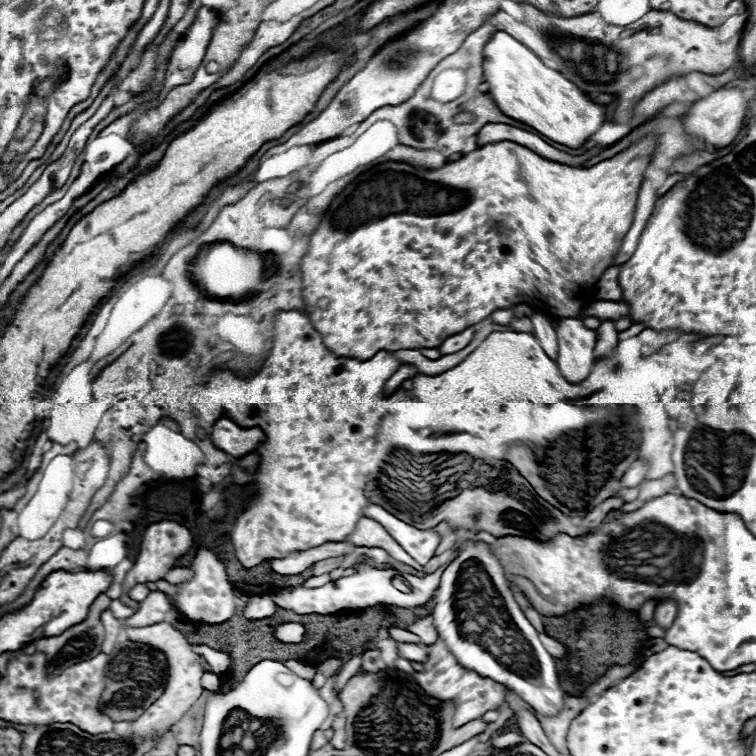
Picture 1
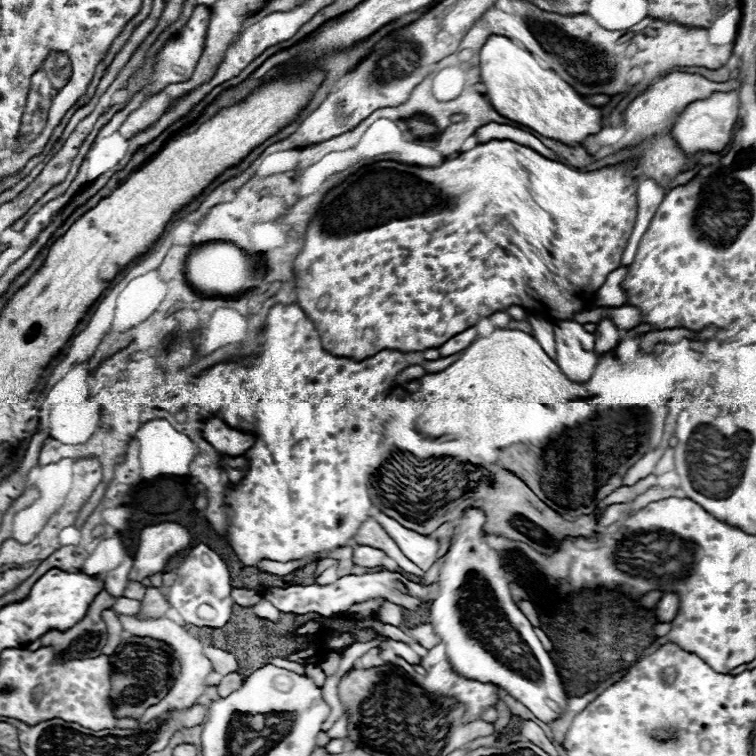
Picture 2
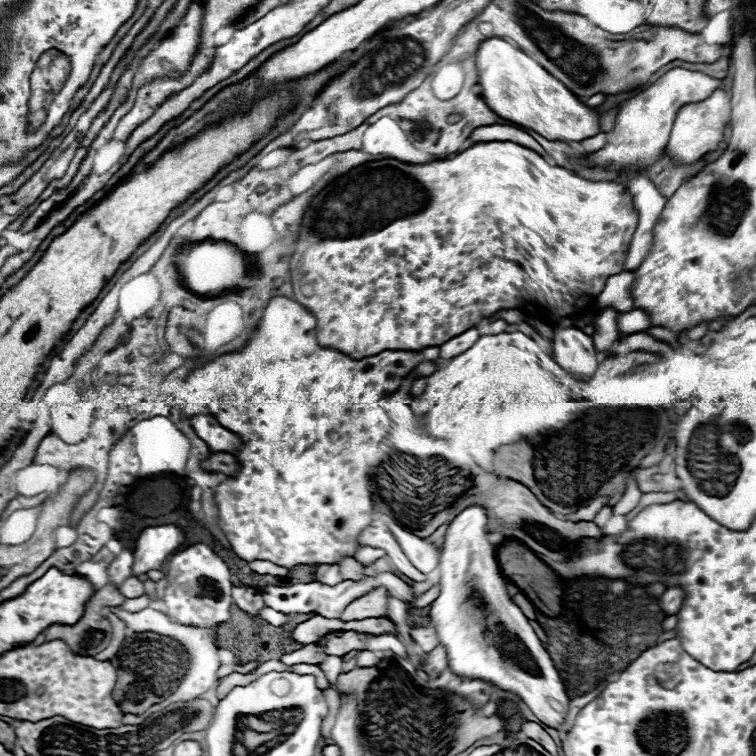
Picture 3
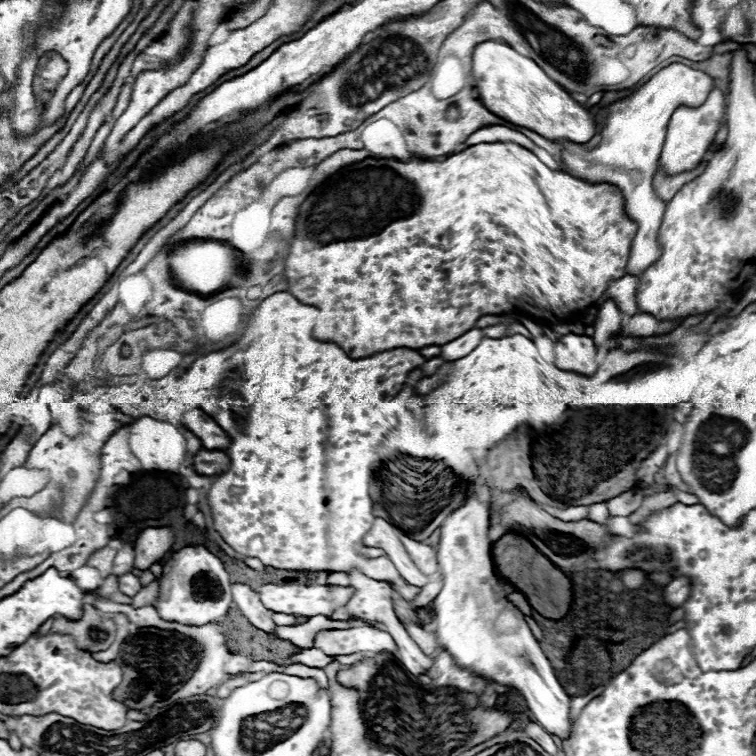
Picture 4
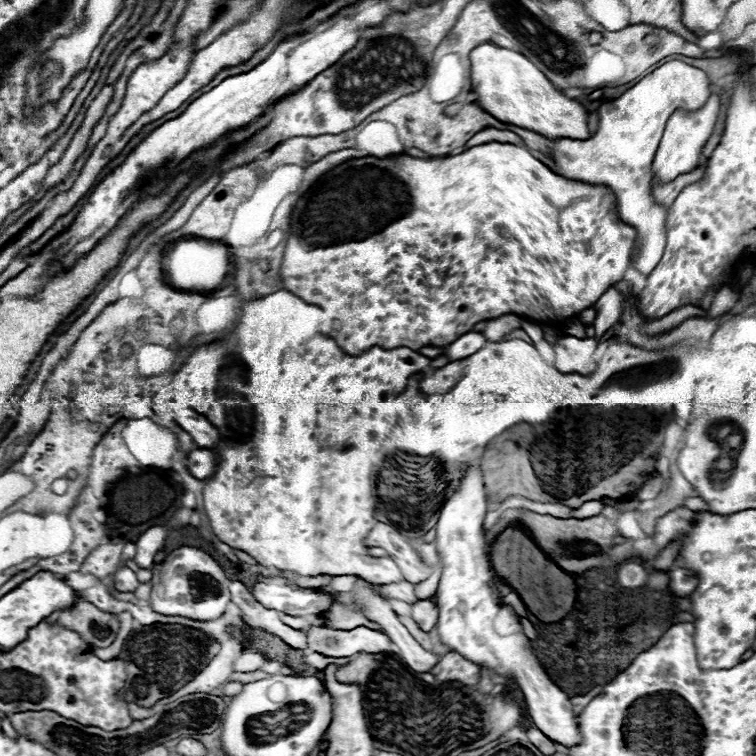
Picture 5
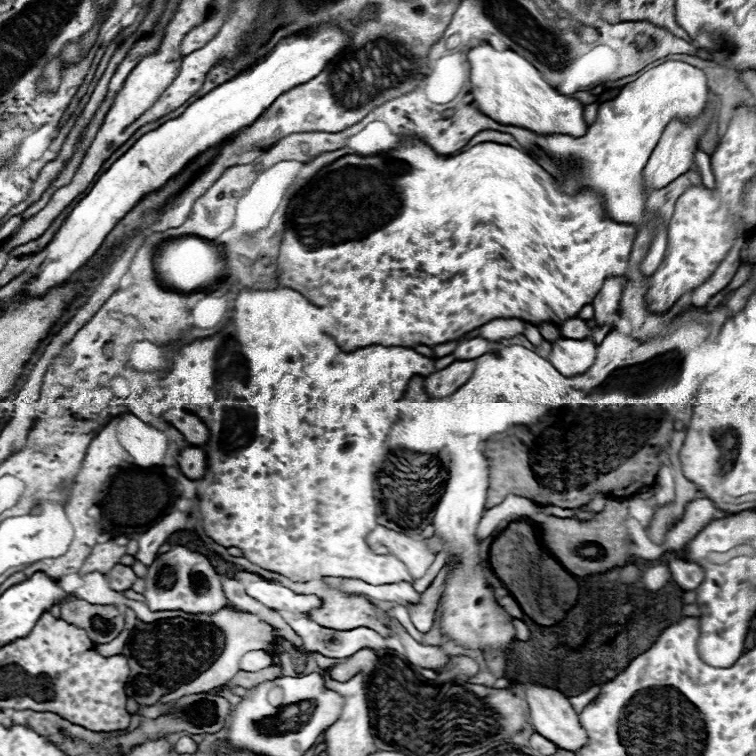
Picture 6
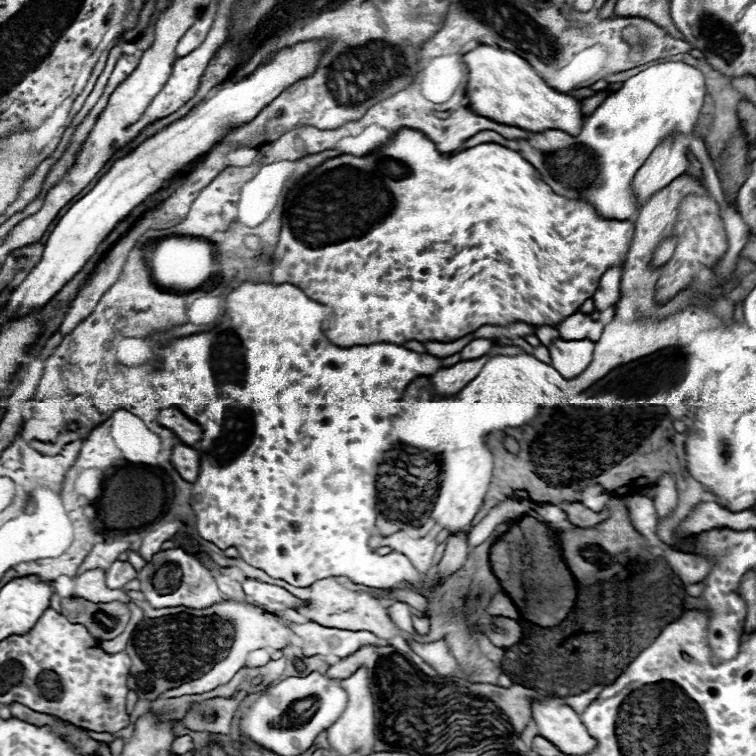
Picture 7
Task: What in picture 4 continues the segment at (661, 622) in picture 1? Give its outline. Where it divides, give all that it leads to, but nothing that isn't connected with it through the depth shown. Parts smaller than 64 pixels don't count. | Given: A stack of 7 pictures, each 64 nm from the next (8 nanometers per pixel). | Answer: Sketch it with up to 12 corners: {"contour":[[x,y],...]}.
{"contour":[[676,576],[664,588],[664,600],[676,608],[688,600],[692,582]]}

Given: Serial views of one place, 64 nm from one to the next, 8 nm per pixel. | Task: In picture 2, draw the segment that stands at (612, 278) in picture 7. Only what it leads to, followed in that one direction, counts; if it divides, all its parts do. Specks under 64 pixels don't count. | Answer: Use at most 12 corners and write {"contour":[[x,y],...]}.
{"contour":[[608,316],[598,322],[596,354],[620,342],[620,330]]}

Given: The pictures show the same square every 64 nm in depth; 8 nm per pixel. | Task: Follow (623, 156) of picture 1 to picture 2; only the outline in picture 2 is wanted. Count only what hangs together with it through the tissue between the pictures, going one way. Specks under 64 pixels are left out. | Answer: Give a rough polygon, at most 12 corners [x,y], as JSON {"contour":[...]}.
{"contour":[[634,160],[366,164],[294,260],[322,346],[438,348],[622,266]]}

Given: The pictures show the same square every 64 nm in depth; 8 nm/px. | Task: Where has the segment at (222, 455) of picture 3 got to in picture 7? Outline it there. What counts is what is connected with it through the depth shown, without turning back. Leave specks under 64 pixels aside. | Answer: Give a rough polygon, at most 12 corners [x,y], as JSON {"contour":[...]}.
{"contour":[[176,444],[170,454],[174,470],[192,482],[198,476],[200,454]]}

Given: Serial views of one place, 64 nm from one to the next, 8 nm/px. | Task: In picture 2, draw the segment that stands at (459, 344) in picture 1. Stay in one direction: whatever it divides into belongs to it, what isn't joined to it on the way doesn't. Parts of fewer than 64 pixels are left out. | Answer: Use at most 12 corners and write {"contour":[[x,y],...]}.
{"contour":[[468,328],[438,350],[440,356],[462,352],[478,338],[476,328]]}

